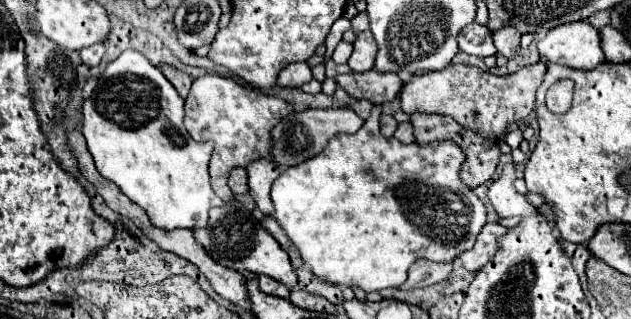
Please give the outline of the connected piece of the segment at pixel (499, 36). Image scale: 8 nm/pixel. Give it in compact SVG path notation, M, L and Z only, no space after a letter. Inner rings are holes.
M509 26L493 32L493 44L497 48L497 54L505 56L507 60L509 58L517 58L517 54L519 54L519 40L521 40L521 36L517 34L517 30L513 30Z

